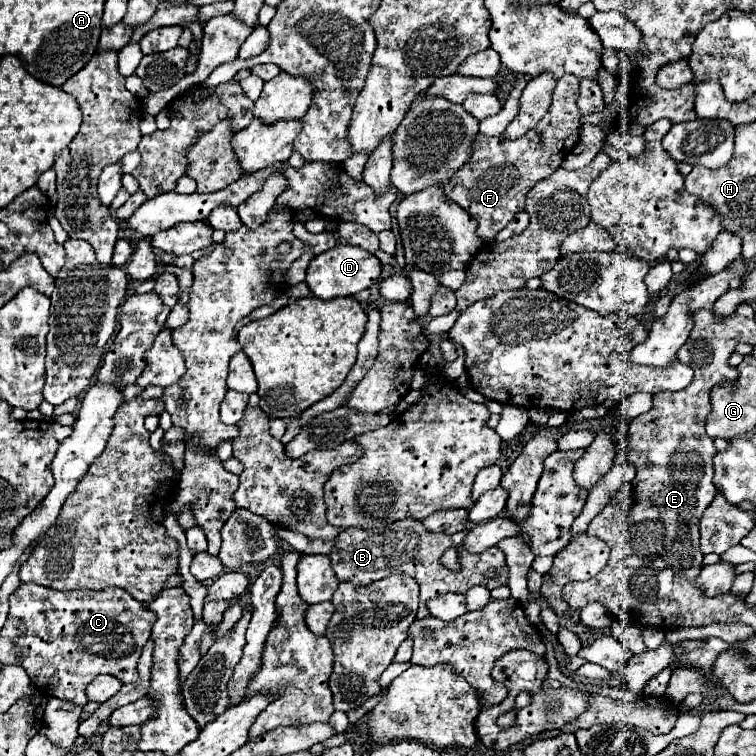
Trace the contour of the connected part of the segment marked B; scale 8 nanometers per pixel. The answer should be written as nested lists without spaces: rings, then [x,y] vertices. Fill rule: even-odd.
[[[398,520],[396,524],[392,524],[388,528],[376,528],[376,530],[346,528],[344,532],[340,532],[336,536],[334,548],[330,552],[330,560],[332,560],[332,568],[338,576],[338,580],[348,580],[348,582],[360,584],[360,586],[370,584],[374,580],[382,580],[390,574],[406,574],[406,576],[416,578],[416,582],[420,586],[418,618],[426,618],[428,616],[426,602],[430,598],[436,598],[446,592],[466,592],[474,584],[482,584],[484,580],[488,580],[488,576],[486,576],[488,570],[498,572],[498,576],[492,578],[492,588],[504,586],[508,580],[508,566],[504,560],[504,552],[498,546],[494,546],[492,552],[490,550],[480,552],[480,554],[464,552],[460,548],[460,544],[462,544],[466,532],[468,530],[462,530],[452,536],[436,534],[436,532],[426,530],[422,526],[422,522],[418,522],[418,520]],[[452,546],[460,548],[460,552],[458,552],[460,570],[448,570],[440,562],[442,554]]]

